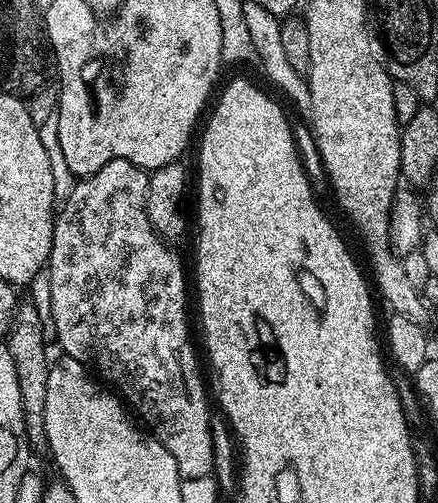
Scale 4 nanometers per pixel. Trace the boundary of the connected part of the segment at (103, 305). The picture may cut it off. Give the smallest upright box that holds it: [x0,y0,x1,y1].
[48,158,214,479]

